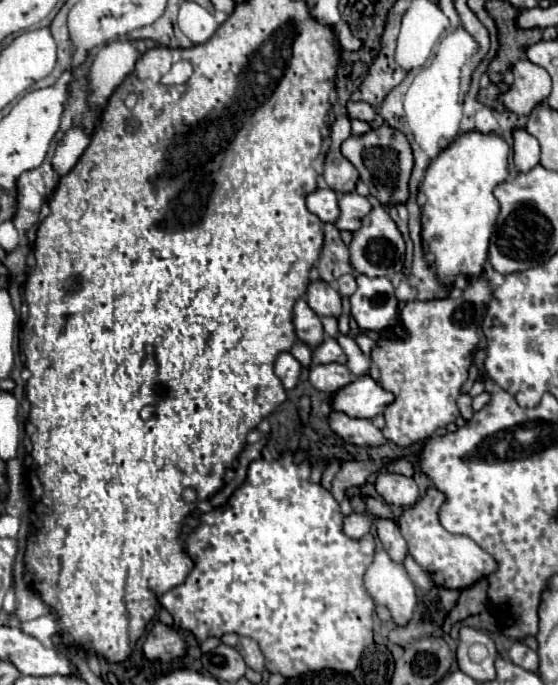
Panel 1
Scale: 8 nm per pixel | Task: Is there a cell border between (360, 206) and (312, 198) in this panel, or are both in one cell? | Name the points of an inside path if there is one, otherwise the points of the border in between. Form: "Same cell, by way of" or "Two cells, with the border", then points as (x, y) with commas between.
Two cells, with the border (335, 224), (335, 221), (337, 221), (337, 219), (339, 218), (339, 195)

